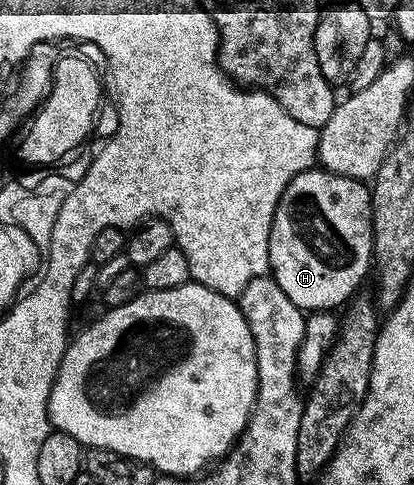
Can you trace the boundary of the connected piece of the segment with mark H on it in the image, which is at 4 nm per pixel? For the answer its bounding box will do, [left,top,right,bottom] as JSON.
[267,168,373,312]

